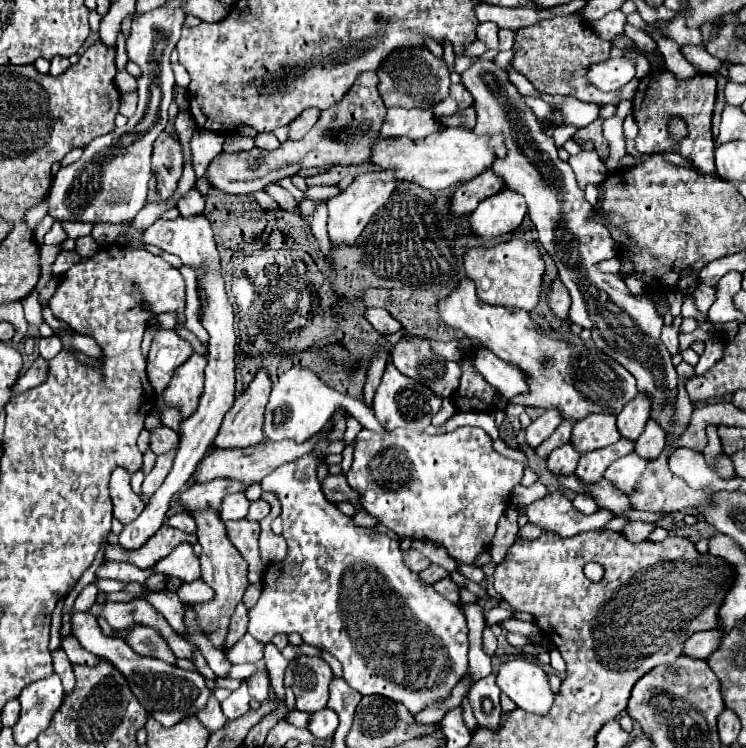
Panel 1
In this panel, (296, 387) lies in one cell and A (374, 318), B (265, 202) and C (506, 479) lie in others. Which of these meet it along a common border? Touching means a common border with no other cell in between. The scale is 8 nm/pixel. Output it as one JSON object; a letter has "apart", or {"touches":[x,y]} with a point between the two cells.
{"A":"apart","B":"apart","C":{"touches":[373,431]}}

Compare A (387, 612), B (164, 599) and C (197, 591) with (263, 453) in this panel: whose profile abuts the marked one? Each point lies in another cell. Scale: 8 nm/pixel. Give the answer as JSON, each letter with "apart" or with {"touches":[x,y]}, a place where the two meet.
{"A":{"touches":[294,460]},"B":"apart","C":"apart"}

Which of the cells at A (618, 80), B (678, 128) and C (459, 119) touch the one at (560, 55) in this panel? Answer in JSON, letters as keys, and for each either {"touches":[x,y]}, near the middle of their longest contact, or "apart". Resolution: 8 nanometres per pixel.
{"A":{"touches":[593,65]},"B":"apart","C":"apart"}

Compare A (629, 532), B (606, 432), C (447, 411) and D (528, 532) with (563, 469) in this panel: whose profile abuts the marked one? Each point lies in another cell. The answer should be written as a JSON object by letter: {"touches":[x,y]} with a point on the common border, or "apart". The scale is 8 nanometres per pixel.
{"A":"apart","B":{"touches":[574,449]},"C":"apart","D":"apart"}

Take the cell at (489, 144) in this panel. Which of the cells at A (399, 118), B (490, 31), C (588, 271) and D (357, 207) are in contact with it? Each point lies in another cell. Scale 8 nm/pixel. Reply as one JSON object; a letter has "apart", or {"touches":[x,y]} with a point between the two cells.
{"A":{"touches":[409,137]},"B":"apart","C":{"touches":[504,141]},"D":{"touches":[388,171]}}

